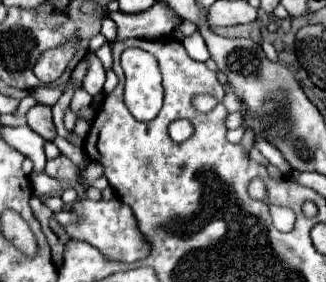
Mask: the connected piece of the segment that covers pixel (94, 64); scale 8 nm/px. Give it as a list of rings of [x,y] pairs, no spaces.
[[[96,54],[90,56],[90,68],[88,68],[88,74],[84,76],[82,86],[84,86],[84,90],[86,90],[90,96],[102,92],[102,86],[104,86],[104,68],[102,68],[100,60],[96,58]]]

